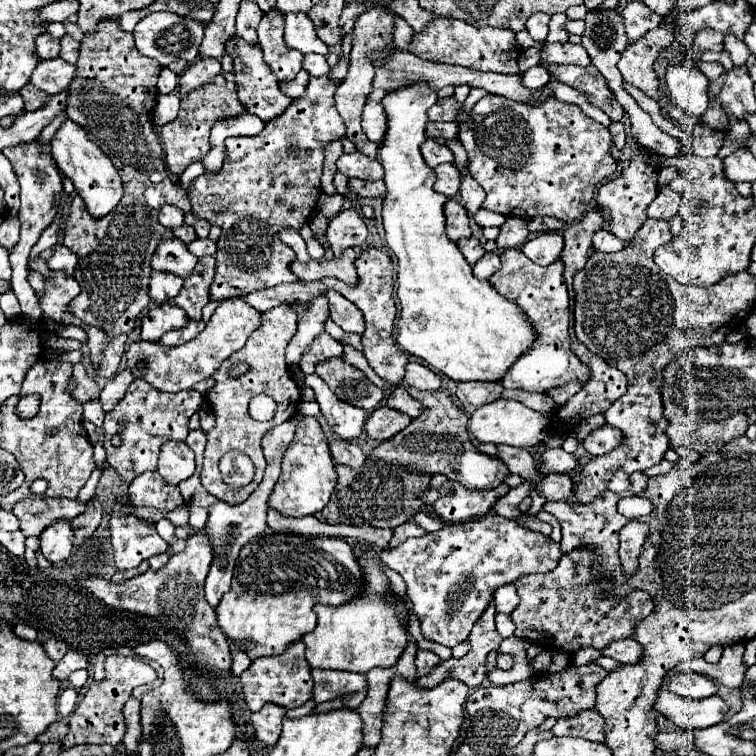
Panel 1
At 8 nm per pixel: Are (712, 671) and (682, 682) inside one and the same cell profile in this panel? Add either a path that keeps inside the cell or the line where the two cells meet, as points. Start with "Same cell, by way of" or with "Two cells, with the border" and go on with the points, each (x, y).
Two cells, with the border (669, 677), (675, 675), (676, 673), (681, 673), (684, 671), (694, 672), (706, 675), (706, 677), (713, 679), (717, 684)

